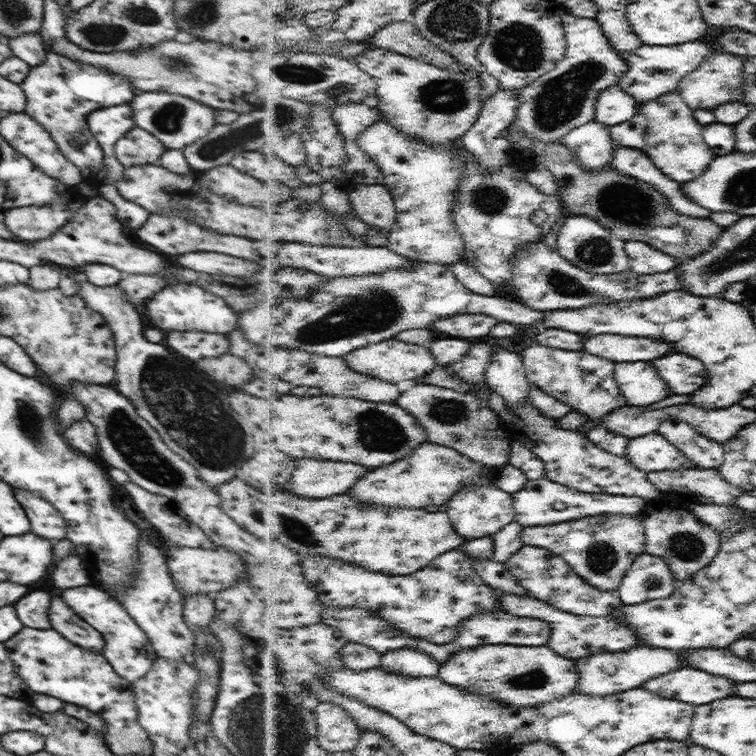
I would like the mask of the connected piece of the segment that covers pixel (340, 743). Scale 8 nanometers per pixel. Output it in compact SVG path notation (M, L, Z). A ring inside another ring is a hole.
M324 701L314 711L320 718L320 741L325 749L336 753L359 748L364 730L345 706Z

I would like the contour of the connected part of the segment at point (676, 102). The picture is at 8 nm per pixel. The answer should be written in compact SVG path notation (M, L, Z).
M675 91L644 102L640 112L631 121L611 127L611 135L617 147L630 147L648 153L660 170L678 182L687 183L707 173L711 162L715 160L716 154L706 142L705 129L695 110L679 91Z

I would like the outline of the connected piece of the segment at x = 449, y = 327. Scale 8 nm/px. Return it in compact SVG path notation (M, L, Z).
M484 313L456 314L435 322L433 329L445 336L479 341L480 338L491 335L500 322L499 318Z

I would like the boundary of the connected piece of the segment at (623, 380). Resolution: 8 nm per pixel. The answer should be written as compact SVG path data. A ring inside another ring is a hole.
M620 362L616 377L630 406L652 406L672 396L670 386L652 362Z

